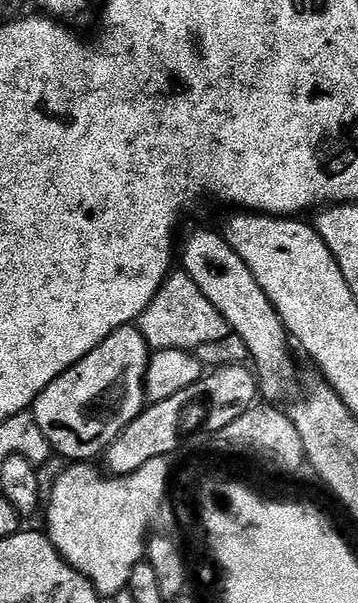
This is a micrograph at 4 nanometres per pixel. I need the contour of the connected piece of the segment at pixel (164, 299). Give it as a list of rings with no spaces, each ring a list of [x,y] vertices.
[[[183,270],[171,271],[154,300],[137,318],[136,327],[151,349],[193,351],[202,344],[222,340],[231,333],[224,318],[203,296],[187,273]]]

